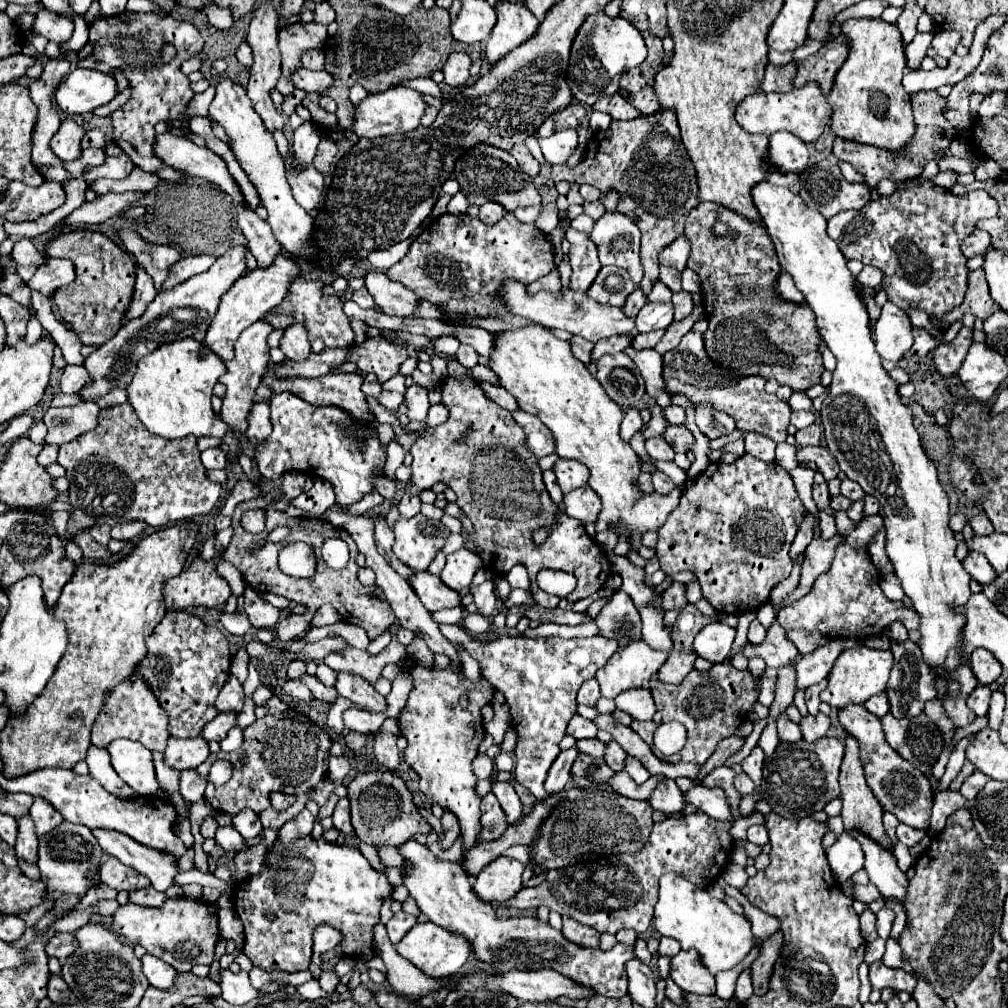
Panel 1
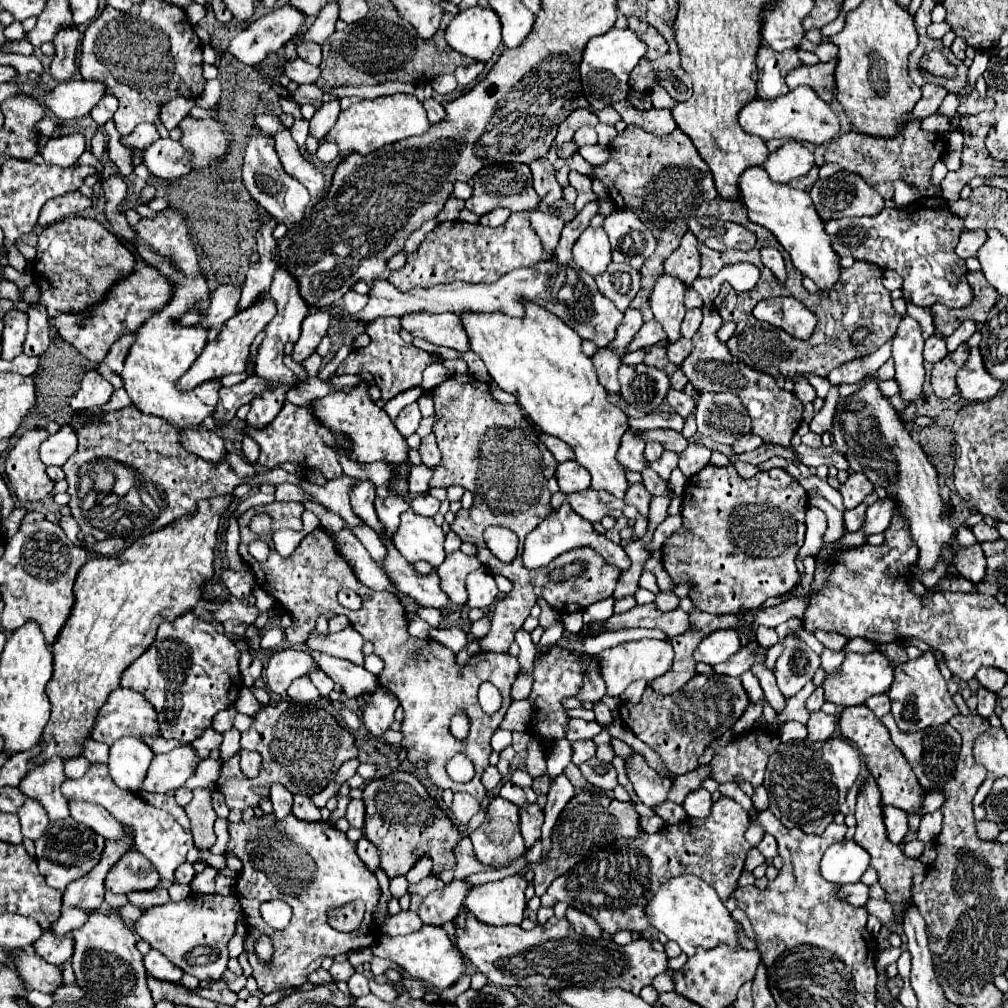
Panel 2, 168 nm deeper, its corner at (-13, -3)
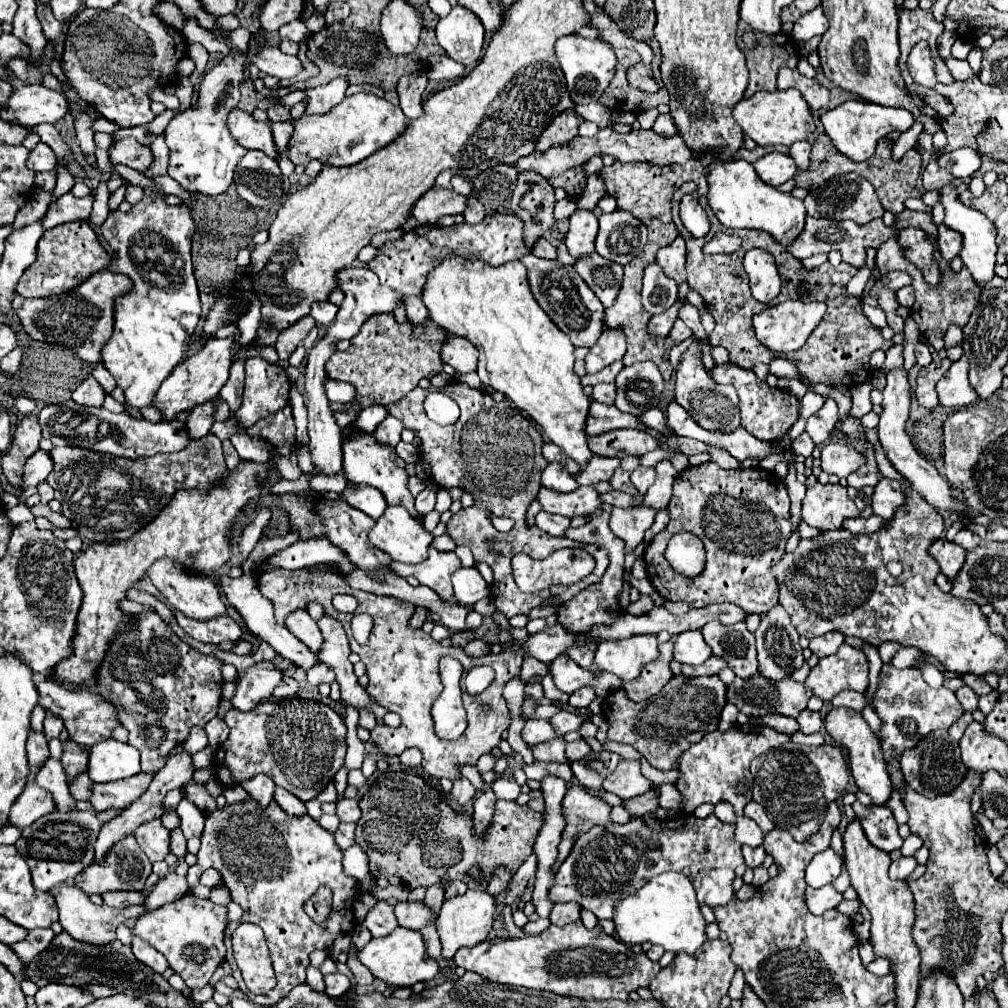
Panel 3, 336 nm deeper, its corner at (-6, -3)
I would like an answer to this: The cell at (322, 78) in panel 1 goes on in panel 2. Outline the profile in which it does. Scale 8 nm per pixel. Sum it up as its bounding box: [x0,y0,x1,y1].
[283,58,321,84]

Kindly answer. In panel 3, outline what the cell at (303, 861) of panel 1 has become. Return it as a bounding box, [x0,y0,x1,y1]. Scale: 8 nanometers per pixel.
[190,800,360,1006]

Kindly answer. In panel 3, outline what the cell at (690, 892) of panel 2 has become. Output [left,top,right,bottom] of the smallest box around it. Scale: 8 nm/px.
[614,872,708,954]

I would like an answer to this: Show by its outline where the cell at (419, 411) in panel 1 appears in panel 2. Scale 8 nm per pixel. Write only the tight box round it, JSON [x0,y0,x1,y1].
[395,402,421,436]

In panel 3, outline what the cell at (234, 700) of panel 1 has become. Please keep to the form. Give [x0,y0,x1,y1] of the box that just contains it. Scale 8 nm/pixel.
[182,726,208,754]

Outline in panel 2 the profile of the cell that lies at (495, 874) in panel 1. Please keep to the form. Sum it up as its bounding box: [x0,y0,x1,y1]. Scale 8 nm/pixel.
[457,876,525,928]

